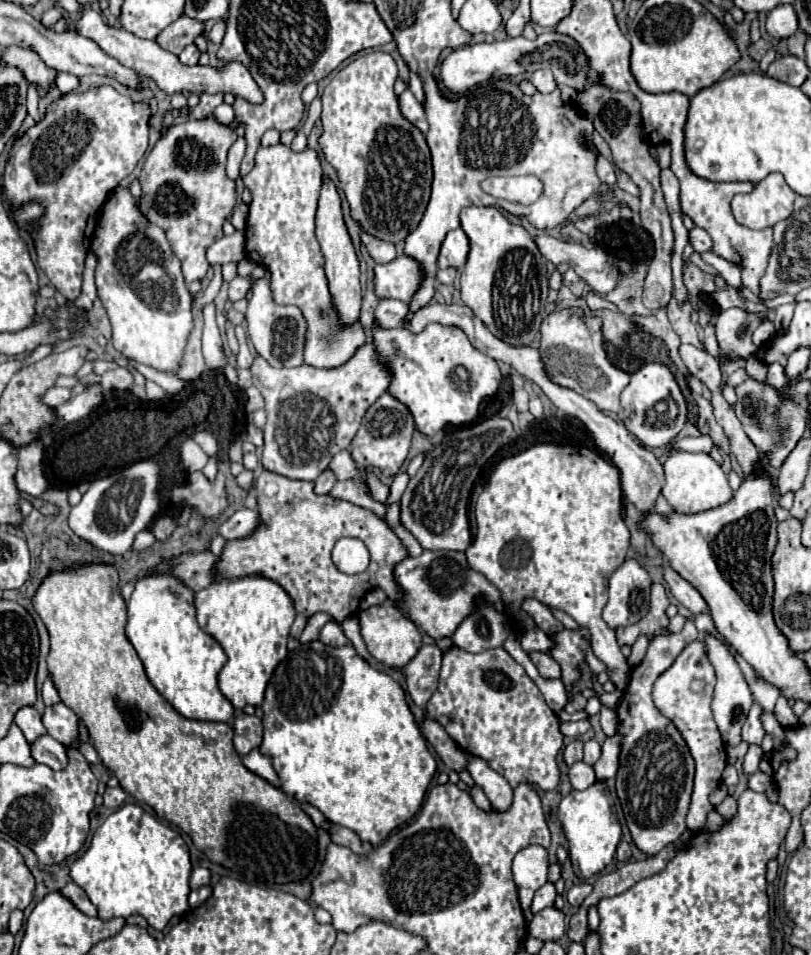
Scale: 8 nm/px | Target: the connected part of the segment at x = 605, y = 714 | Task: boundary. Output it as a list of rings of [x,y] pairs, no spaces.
[[[602,706],[600,713],[600,725],[607,737],[613,736],[617,732],[618,717],[617,712]]]

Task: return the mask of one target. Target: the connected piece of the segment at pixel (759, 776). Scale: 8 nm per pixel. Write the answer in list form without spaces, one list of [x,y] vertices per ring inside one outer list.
[[[757,771],[751,779],[749,779],[749,789],[753,789],[753,791],[763,791],[763,789],[767,789],[771,785],[771,775],[767,775],[767,773],[763,773],[763,771]]]

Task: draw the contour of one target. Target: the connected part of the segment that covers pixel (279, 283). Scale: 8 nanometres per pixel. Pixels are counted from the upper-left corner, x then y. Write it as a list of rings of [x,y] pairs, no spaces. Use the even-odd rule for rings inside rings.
[[[283,143],[259,147],[255,167],[243,177],[245,189],[251,191],[245,227],[245,257],[263,265],[271,273],[275,303],[297,305],[303,311],[309,331],[315,335],[307,337],[305,363],[313,367],[339,367],[365,343],[365,333],[359,323],[341,327],[331,305],[323,271],[323,255],[315,237],[315,211],[321,183],[321,163],[317,151],[307,147],[305,151],[295,153]]]

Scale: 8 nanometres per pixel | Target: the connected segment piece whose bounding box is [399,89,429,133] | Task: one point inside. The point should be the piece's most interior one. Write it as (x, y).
(411, 108)

